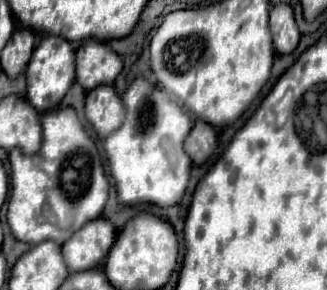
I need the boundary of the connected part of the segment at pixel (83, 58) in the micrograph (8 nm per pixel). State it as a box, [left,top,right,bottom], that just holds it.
[76,39,122,91]

